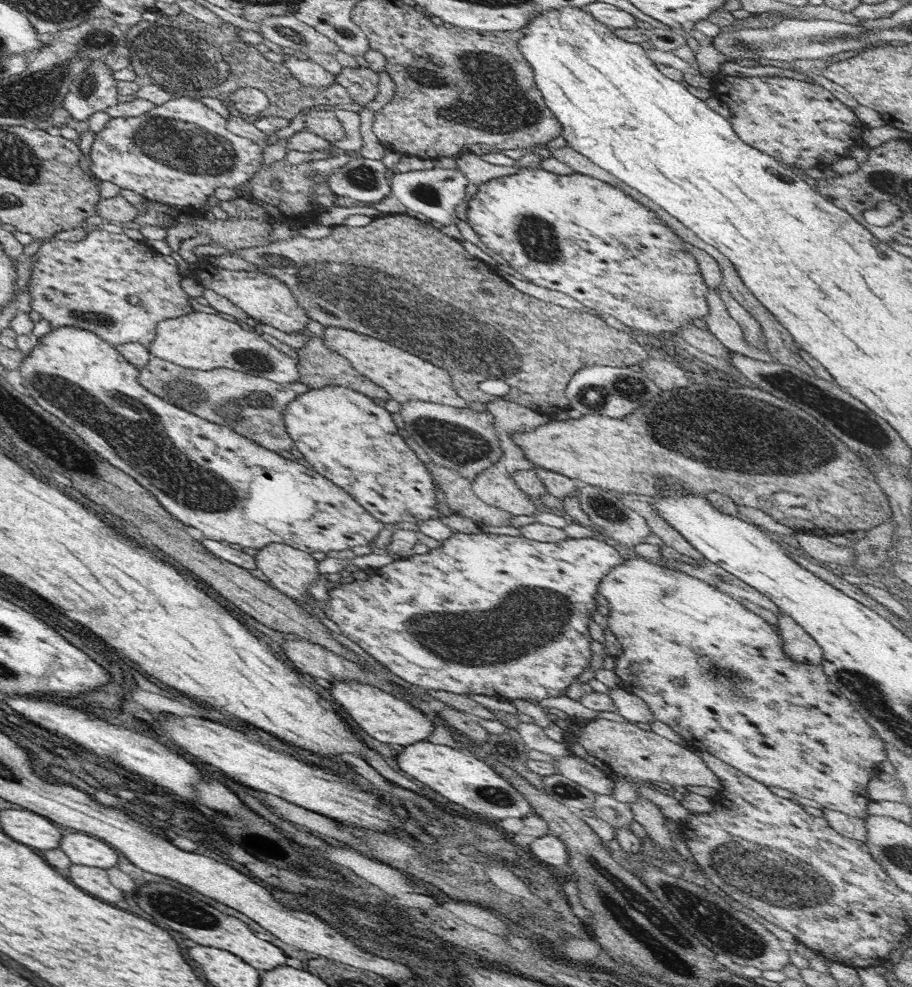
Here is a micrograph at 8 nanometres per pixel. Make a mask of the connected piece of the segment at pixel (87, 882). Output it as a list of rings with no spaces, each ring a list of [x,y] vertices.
[[[70,866],[70,874],[68,878],[72,878],[72,882],[86,890],[88,894],[100,898],[100,900],[108,900],[108,902],[120,902],[124,900],[122,891],[112,883],[108,877],[106,869],[94,868],[91,866]]]

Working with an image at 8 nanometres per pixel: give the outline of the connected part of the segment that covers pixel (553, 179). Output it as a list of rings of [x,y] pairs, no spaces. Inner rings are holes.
[[[518,167],[518,172],[512,174],[512,176],[500,176],[500,178],[492,178],[492,180],[478,184],[478,192],[472,195],[468,201],[466,215],[468,217],[467,222],[476,232],[478,238],[492,252],[496,252],[500,258],[504,258],[510,264],[510,268],[528,278],[528,281],[544,288],[564,292],[580,301],[586,308],[591,308],[594,314],[613,316],[613,318],[618,319],[618,322],[624,323],[635,331],[644,331],[656,337],[658,335],[666,337],[669,333],[679,336],[677,332],[679,332],[680,327],[692,323],[693,318],[704,320],[704,317],[708,315],[707,294],[710,288],[700,274],[696,257],[685,249],[685,241],[666,222],[658,218],[650,208],[609,183],[580,173],[559,175],[542,170],[540,167]]]

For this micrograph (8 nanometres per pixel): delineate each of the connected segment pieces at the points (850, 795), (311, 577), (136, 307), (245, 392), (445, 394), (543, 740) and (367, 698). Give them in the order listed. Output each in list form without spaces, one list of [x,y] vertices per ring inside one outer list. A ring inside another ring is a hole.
[[[640,556],[639,558],[629,557],[620,566],[614,566],[598,584],[598,592],[603,594],[612,609],[609,616],[606,617],[608,628],[622,645],[622,653],[612,656],[615,662],[614,672],[620,678],[619,686],[630,694],[642,697],[654,713],[656,720],[667,724],[674,732],[680,734],[693,750],[706,750],[767,787],[778,786],[790,790],[798,796],[810,798],[824,808],[862,820],[867,818],[867,807],[871,802],[867,784],[879,772],[878,764],[887,760],[886,744],[872,730],[872,726],[866,722],[866,718],[862,718],[862,714],[852,706],[852,702],[830,682],[821,665],[812,666],[812,664],[796,662],[782,650],[783,640],[776,625],[766,622],[764,618],[754,614],[753,611],[746,610],[735,598],[708,586],[706,582],[696,580],[694,576],[690,576],[686,572],[664,568],[657,561],[644,559]]]
[[[268,544],[266,548],[258,550],[255,555],[255,561],[258,570],[261,570],[269,580],[269,583],[279,590],[282,594],[293,598],[293,600],[300,606],[304,606],[306,609],[310,610],[310,607],[306,607],[307,599],[318,606],[318,602],[310,595],[310,588],[308,584],[316,582],[320,578],[320,572],[318,571],[318,561],[314,559],[310,554],[302,552],[291,546],[286,546],[286,544]]]
[[[92,231],[80,241],[46,240],[37,250],[30,279],[31,307],[52,329],[74,326],[100,336],[113,347],[136,342],[150,344],[156,339],[158,324],[169,318],[194,312],[188,295],[180,285],[185,274],[169,264],[152,247],[125,234]]]
[[[152,357],[151,362],[138,370],[139,384],[165,402],[210,422],[230,426],[234,431],[274,452],[290,450],[295,446],[286,432],[283,420],[288,404],[298,396],[289,386],[226,368],[214,368],[210,371],[186,369],[156,357]],[[266,419],[273,425],[271,431],[266,430]]]
[[[325,327],[323,344],[331,352],[336,352],[361,375],[369,378],[374,384],[388,392],[388,395],[398,403],[421,401],[422,403],[435,403],[453,408],[467,408],[469,404],[458,396],[451,384],[450,374],[417,358],[396,346],[380,342],[376,338],[338,327]]]
[[[522,723],[517,729],[522,740],[524,740],[524,746],[527,750],[538,750],[538,752],[550,754],[550,756],[553,756],[556,759],[574,754],[572,748],[565,742],[556,742],[550,739],[544,733],[544,729],[536,723]]]
[[[340,680],[330,682],[328,688],[334,696],[334,708],[338,711],[350,714],[352,718],[366,731],[380,742],[386,744],[398,744],[400,746],[414,744],[426,740],[434,731],[431,717],[424,714],[409,702],[404,701],[376,686],[370,686],[366,682],[354,682],[354,680]]]

